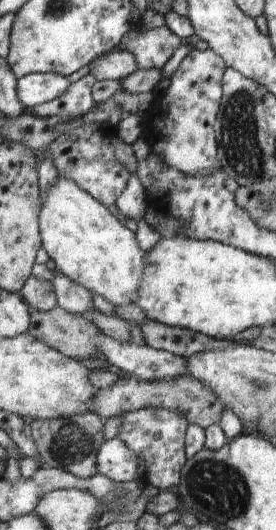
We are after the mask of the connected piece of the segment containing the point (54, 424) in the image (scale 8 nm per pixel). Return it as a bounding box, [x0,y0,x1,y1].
[30,411,104,479]

